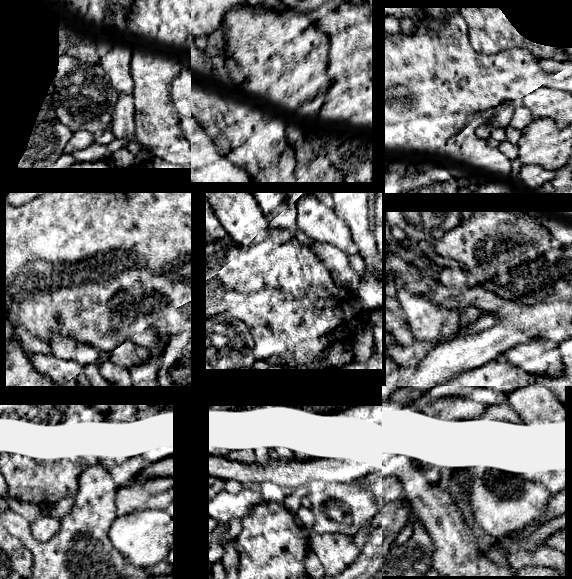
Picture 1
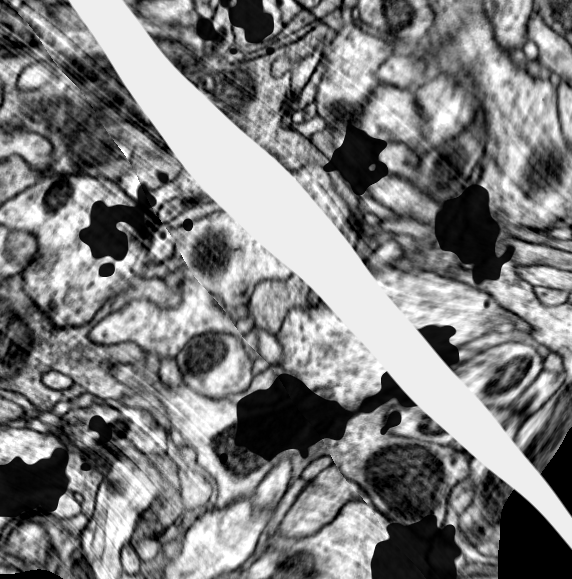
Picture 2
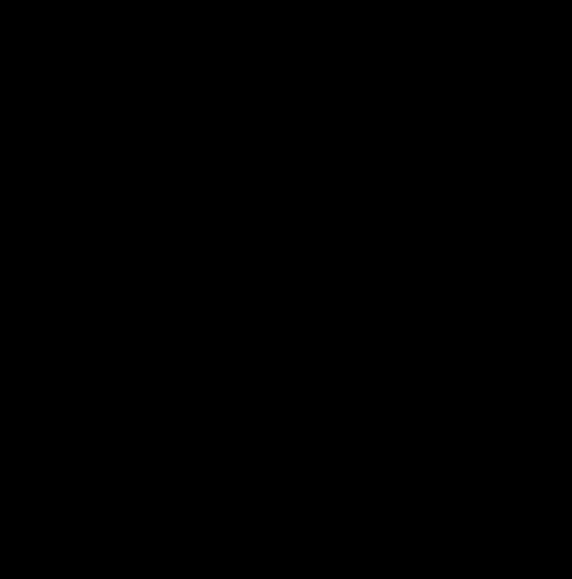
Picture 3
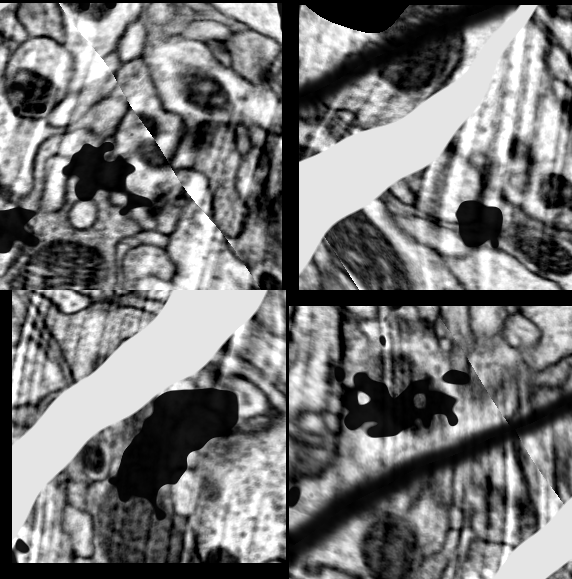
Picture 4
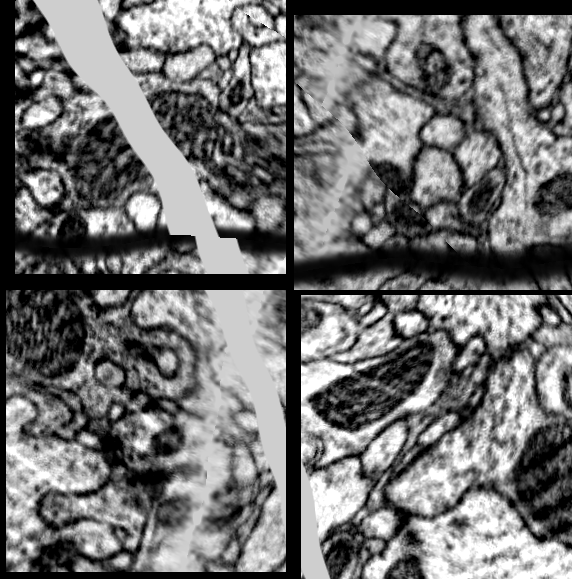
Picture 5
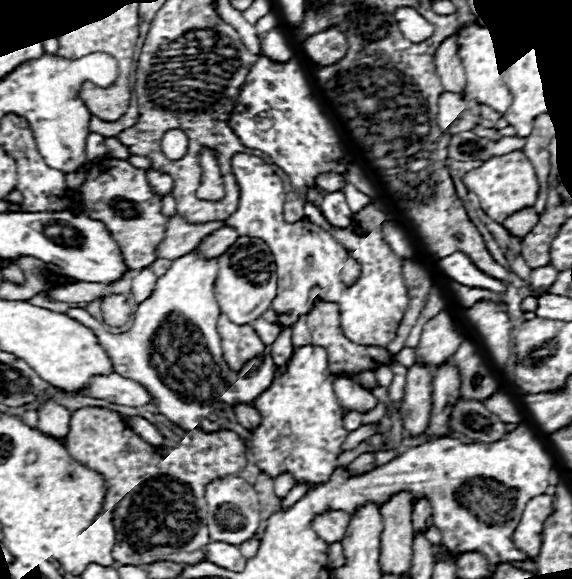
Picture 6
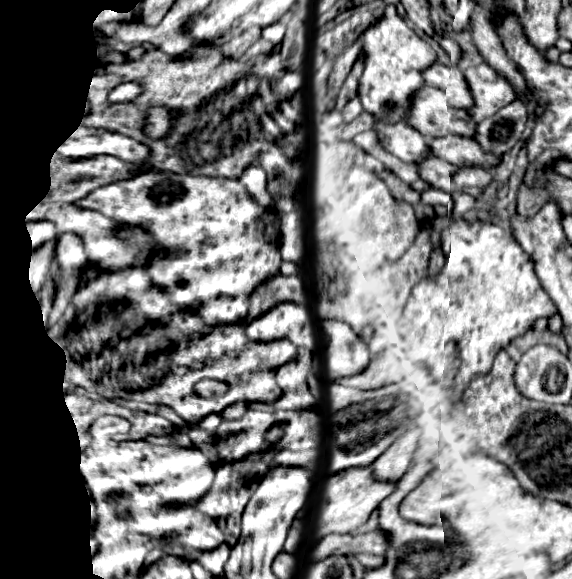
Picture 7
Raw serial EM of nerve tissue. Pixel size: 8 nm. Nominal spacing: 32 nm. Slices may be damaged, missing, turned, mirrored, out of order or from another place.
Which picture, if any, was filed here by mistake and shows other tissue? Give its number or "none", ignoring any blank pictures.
1

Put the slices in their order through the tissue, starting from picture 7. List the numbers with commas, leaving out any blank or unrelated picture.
7, 2, 5, 6, 4

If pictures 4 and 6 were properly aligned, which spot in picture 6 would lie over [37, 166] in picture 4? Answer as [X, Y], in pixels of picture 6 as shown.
[233, 186]

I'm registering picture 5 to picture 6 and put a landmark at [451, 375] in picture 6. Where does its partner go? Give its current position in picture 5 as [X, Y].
[440, 213]

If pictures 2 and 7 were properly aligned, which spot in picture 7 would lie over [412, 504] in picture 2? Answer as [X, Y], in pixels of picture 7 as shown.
[559, 473]

